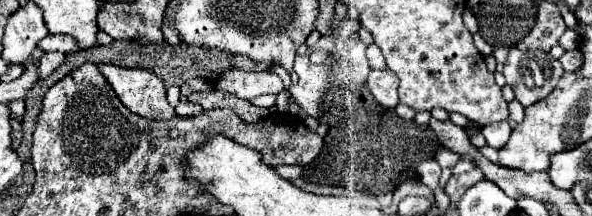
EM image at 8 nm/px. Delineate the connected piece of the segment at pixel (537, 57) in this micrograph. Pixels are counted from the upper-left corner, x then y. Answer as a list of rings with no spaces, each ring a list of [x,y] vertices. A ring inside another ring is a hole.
[[[514,46],[508,54],[504,76],[506,84],[514,88],[516,100],[528,108],[544,100],[556,88],[558,80],[564,76],[564,68],[550,52],[522,52]]]

